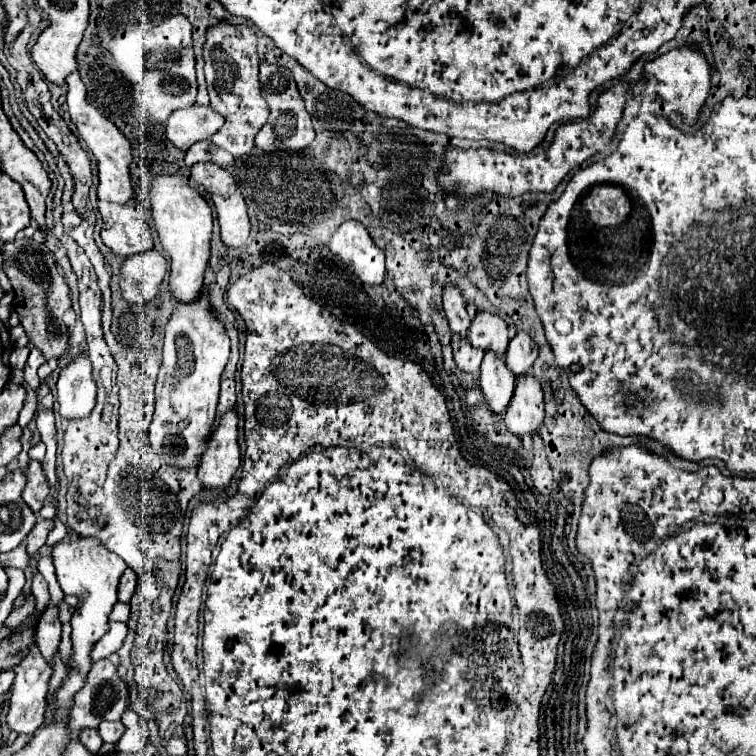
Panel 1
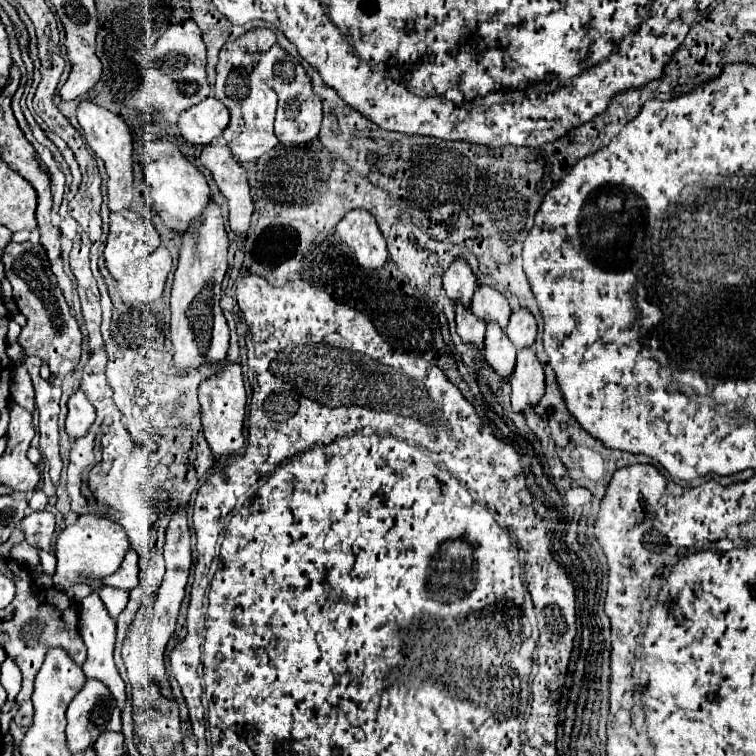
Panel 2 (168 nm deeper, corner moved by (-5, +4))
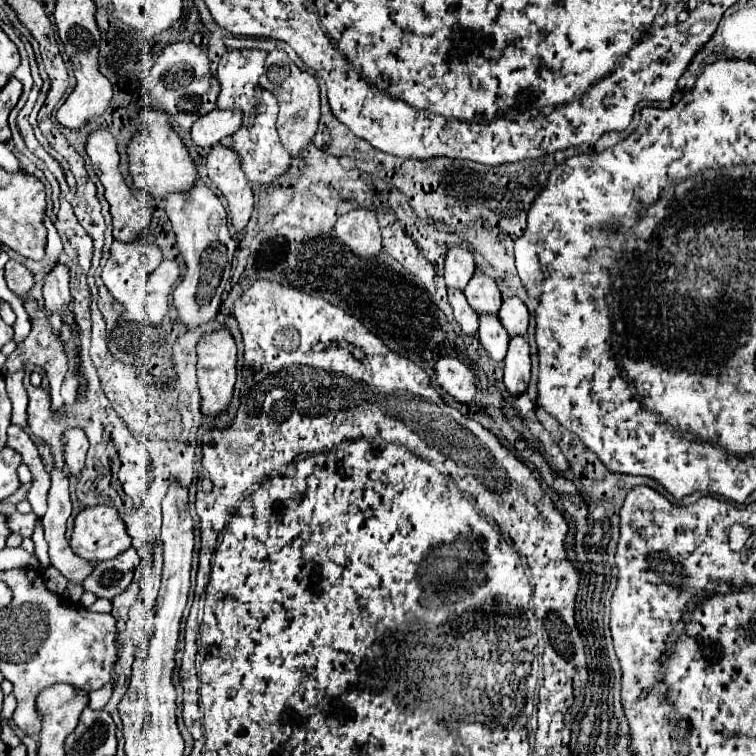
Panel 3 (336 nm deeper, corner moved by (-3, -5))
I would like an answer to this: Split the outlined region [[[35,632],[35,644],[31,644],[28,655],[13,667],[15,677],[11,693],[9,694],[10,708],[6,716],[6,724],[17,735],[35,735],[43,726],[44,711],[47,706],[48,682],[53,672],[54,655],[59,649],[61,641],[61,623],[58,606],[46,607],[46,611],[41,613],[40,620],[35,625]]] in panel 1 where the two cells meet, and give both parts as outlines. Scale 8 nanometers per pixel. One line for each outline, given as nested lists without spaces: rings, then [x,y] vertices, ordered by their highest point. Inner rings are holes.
[[[46,607],[41,613],[40,620],[35,625],[35,644],[37,644],[44,661],[49,667],[54,666],[54,655],[59,649],[61,641],[61,623],[59,619],[59,607]]]
[[[31,644],[28,655],[13,667],[14,682],[9,694],[9,710],[6,716],[6,724],[8,728],[17,735],[19,734],[33,734],[43,726],[44,711],[46,710],[46,695],[48,692],[48,682],[52,675],[52,668],[44,661],[44,657],[37,644]]]

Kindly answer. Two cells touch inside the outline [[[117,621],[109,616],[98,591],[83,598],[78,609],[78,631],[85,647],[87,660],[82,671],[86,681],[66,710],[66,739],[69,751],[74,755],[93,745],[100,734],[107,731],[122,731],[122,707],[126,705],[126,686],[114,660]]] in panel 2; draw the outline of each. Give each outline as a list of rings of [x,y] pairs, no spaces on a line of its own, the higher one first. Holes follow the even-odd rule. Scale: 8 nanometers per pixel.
[[[92,591],[91,594],[83,598],[79,603],[78,609],[78,631],[85,647],[87,647],[87,660],[83,664],[82,671],[86,678],[97,678],[103,684],[109,687],[118,705],[122,708],[126,705],[126,686],[118,666],[114,660],[114,648],[116,643],[117,621],[109,616],[107,608],[99,597],[98,591]]]
[[[86,678],[85,684],[66,710],[66,739],[69,751],[74,755],[93,745],[100,734],[107,731],[122,731],[121,707],[109,687],[97,678]]]

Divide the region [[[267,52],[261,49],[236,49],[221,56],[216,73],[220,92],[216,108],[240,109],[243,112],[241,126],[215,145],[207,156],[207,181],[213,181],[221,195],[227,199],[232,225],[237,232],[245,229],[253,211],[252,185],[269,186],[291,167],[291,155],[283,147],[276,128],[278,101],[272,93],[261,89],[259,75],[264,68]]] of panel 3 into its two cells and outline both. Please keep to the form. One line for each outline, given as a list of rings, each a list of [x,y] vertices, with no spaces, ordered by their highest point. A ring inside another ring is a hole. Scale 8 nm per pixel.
[[[236,49],[221,56],[216,73],[220,92],[216,108],[240,109],[243,112],[241,126],[220,142],[234,149],[241,157],[242,169],[247,181],[256,186],[269,186],[291,167],[291,155],[283,147],[276,128],[278,101],[272,93],[261,89],[259,75],[264,68],[267,52],[261,49]]]
[[[217,144],[207,156],[207,181],[213,181],[221,195],[227,199],[232,225],[237,232],[245,229],[253,211],[254,197],[252,184],[247,181],[242,169],[242,160],[234,149]]]

